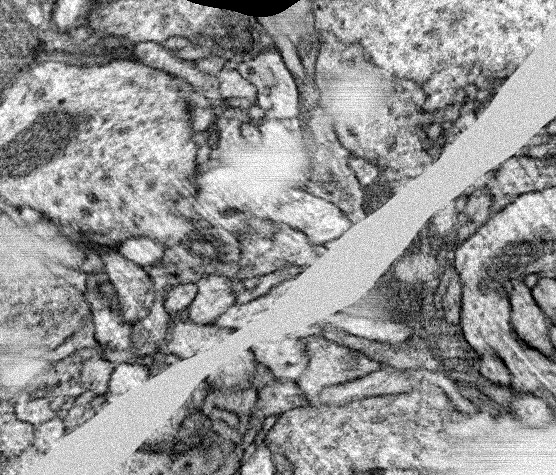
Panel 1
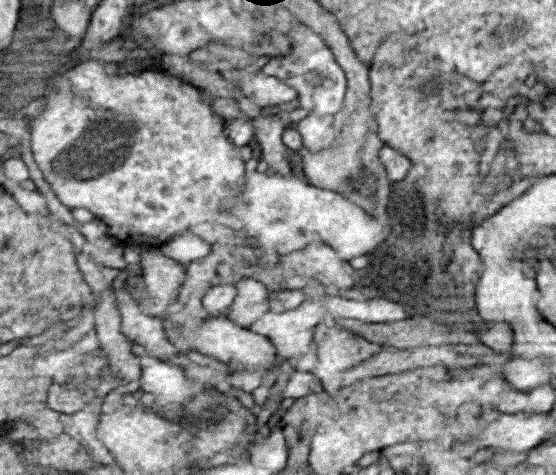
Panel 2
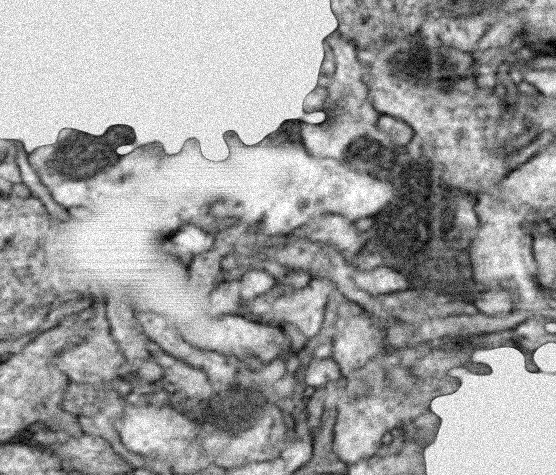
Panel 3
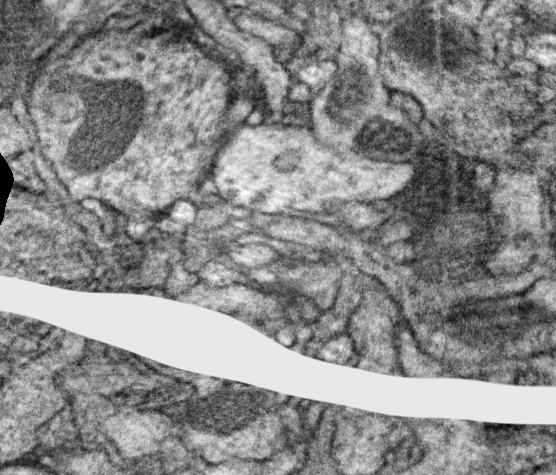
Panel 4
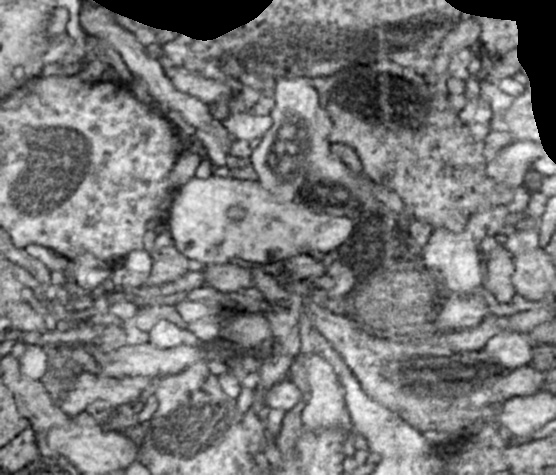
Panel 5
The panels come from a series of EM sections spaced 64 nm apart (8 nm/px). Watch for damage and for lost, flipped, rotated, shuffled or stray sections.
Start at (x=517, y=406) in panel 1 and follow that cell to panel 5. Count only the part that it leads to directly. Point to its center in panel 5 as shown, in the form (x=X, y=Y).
(x=517, y=349)

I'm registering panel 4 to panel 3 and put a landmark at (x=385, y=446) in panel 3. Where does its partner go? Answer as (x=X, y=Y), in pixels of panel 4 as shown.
(x=387, y=464)

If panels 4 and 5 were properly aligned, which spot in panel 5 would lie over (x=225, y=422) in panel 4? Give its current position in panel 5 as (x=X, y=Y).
(x=189, y=444)

